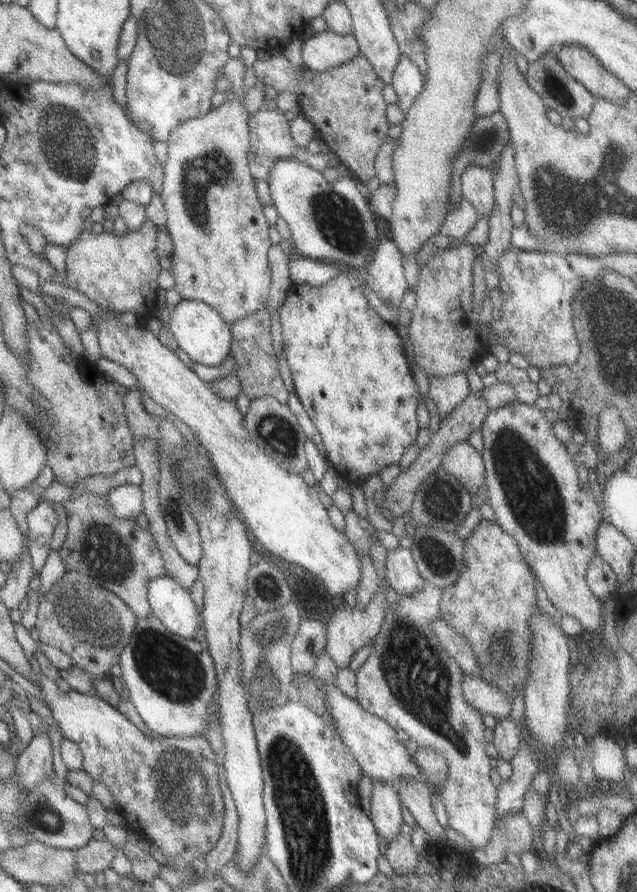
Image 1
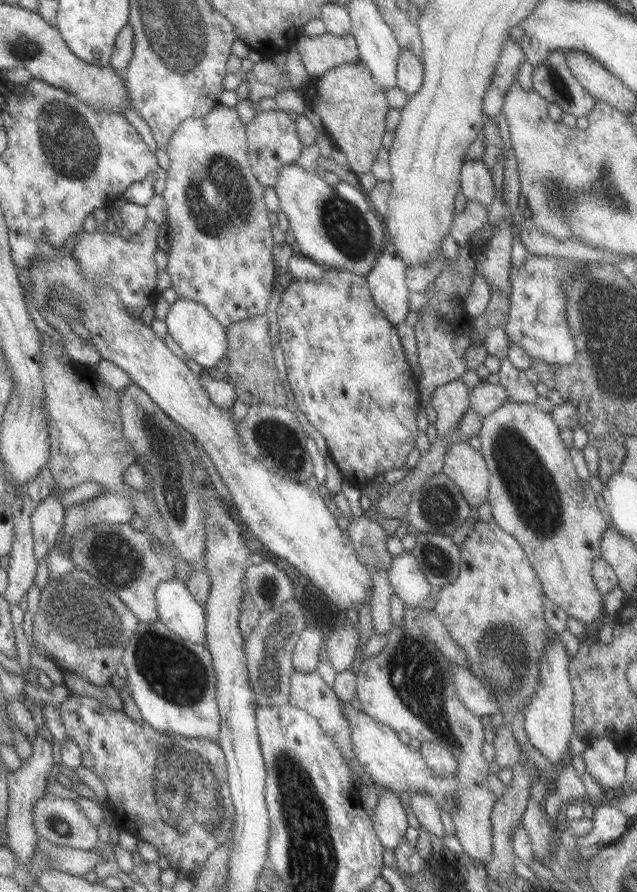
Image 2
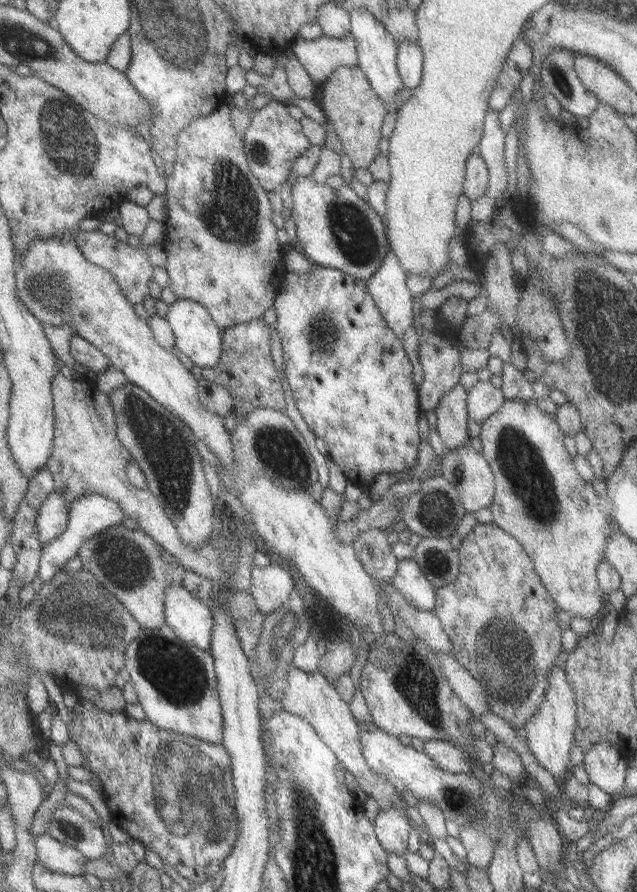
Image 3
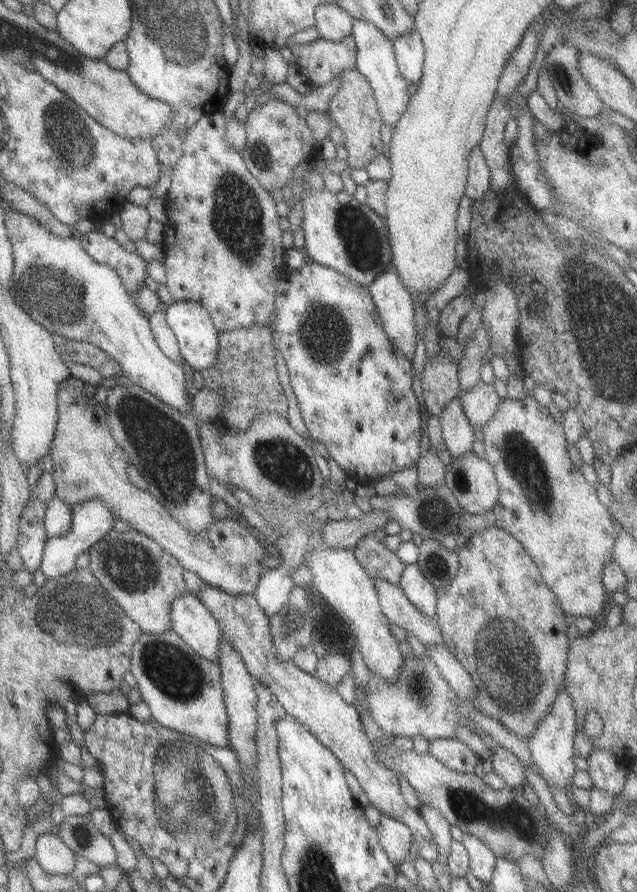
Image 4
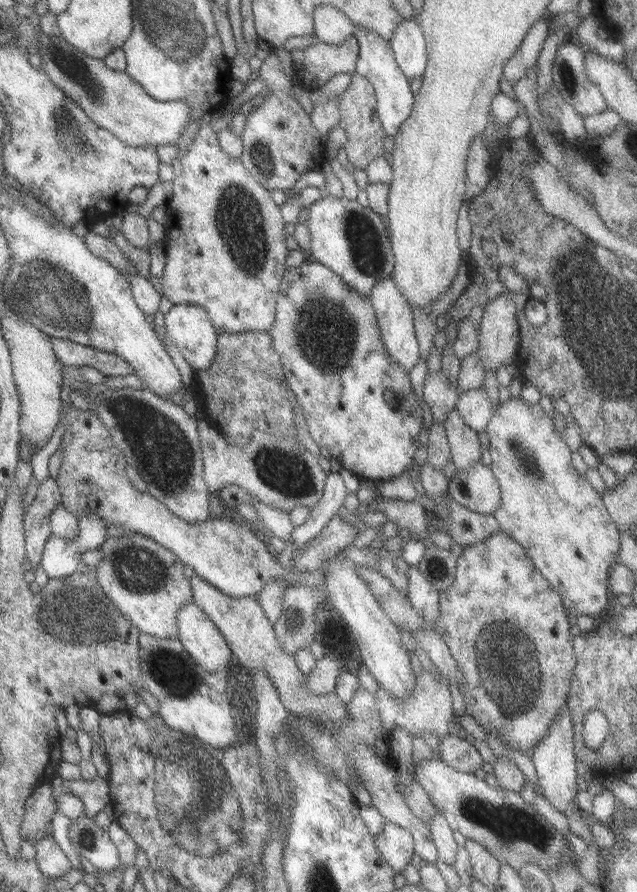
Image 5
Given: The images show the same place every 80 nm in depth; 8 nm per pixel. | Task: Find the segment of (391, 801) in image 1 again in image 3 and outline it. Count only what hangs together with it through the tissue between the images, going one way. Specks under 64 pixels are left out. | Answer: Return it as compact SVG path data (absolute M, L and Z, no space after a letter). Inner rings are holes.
M395 806L385 811L378 811L373 819L372 827L383 850L400 856L406 850L410 823L409 819Z

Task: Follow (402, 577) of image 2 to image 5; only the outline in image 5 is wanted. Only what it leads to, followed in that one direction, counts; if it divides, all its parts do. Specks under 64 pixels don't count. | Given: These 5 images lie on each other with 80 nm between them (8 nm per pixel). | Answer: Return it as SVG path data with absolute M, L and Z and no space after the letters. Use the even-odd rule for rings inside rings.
M415 565L407 569L406 596L411 606L417 611L426 624L433 626L436 622L438 607L438 590L421 576Z

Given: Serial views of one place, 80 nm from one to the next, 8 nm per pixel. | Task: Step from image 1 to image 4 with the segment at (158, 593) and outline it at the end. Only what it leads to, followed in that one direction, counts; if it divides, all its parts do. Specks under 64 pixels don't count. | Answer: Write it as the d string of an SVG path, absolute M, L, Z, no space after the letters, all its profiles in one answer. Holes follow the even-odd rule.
M186 592L173 600L169 611L170 630L203 661L217 664L222 632L211 613L195 594Z

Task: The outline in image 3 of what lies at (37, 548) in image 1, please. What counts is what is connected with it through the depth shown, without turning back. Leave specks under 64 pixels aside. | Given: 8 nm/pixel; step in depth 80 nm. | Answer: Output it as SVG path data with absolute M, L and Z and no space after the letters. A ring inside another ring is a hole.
M50 492L38 507L34 522L42 546L50 543L65 530L68 505L69 502L62 495Z

